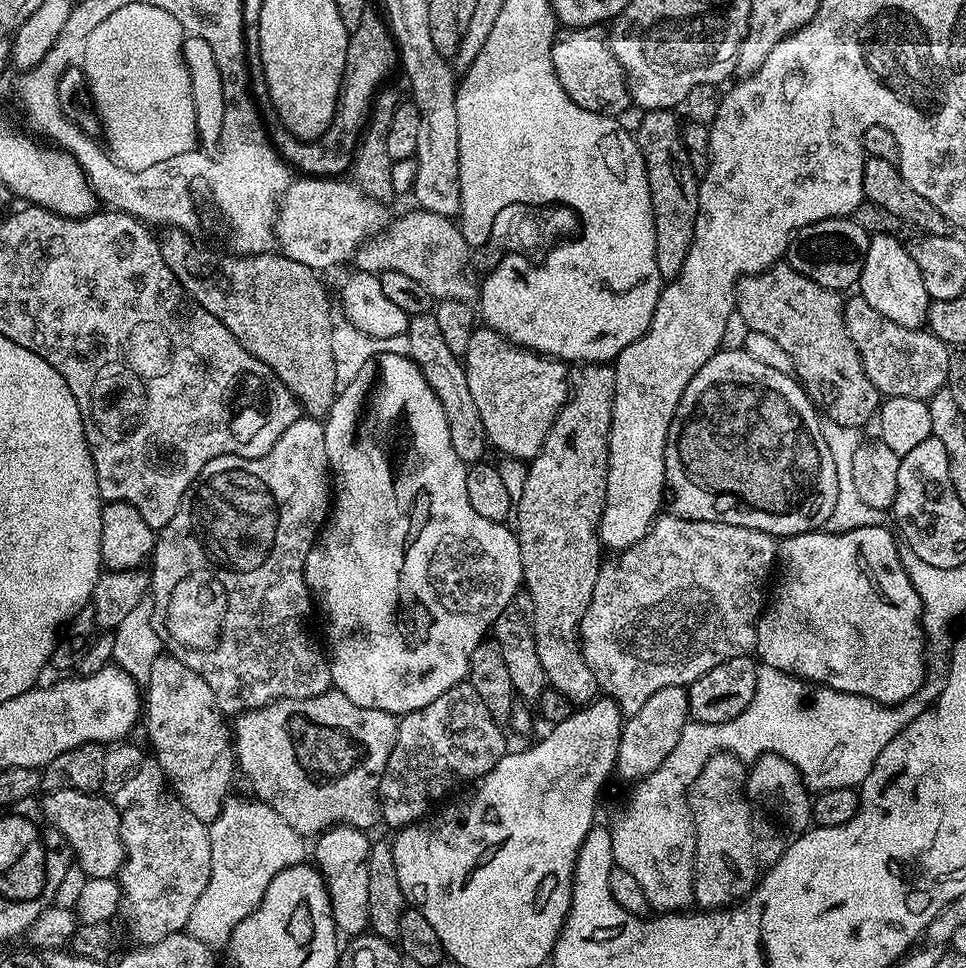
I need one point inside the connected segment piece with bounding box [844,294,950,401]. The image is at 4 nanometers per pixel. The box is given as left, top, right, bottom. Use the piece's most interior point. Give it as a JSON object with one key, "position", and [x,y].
{"position":[905,362]}

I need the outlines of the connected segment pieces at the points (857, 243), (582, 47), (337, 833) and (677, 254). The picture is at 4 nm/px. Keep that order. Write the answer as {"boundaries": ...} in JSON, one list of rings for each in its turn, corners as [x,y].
{"boundaries":[[[[846,216],[826,218],[822,222],[802,226],[802,230],[796,232],[788,243],[786,260],[802,275],[818,282],[823,288],[845,290],[851,284],[853,287],[860,279],[869,239],[870,233],[862,230],[855,219]]],[[[561,27],[556,33],[556,41],[552,43],[552,57],[556,80],[562,90],[566,90],[566,94],[570,94],[570,98],[578,102],[578,106],[582,106],[582,110],[620,118],[630,108],[632,95],[628,93],[628,79],[618,58],[614,56],[614,50],[603,27]]],[[[342,824],[335,828],[329,828],[315,837],[316,860],[315,867],[320,869],[324,878],[324,885],[330,898],[330,910],[336,923],[337,933],[351,938],[369,931],[368,919],[370,918],[369,905],[369,879],[370,850],[373,841],[368,840],[367,831],[352,828],[349,824]]],[[[670,108],[644,112],[640,125],[634,128],[636,145],[646,166],[650,202],[654,218],[654,258],[658,258],[658,274],[661,281],[675,280],[686,262],[690,242],[694,238],[694,226],[698,218],[698,194],[700,180],[692,169],[690,154],[682,138],[682,120]]]]}

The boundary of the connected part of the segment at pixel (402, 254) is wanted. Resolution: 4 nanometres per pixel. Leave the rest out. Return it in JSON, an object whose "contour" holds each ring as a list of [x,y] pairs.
{"contour":[[[411,210],[385,224],[381,232],[360,245],[354,264],[362,272],[401,272],[410,274],[422,290],[430,290],[433,301],[462,300],[472,302],[479,297],[481,273],[476,273],[474,250],[462,238],[459,223],[447,216]]]}

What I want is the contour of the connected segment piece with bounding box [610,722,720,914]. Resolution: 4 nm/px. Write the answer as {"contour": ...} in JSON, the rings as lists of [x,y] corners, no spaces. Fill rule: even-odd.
{"contour":[[[685,724],[682,734],[678,738],[678,746],[670,750],[670,754],[658,770],[639,781],[620,816],[620,821],[610,832],[610,856],[615,867],[634,874],[638,886],[642,886],[642,894],[646,894],[649,909],[660,914],[678,912],[687,909],[693,903],[692,878],[696,870],[696,827],[690,814],[690,806],[682,792],[682,786],[687,786],[691,776],[696,776],[696,768],[704,765],[706,758],[714,751],[714,737],[720,736],[720,724]],[[692,744],[691,756],[684,756],[686,748]]]}

